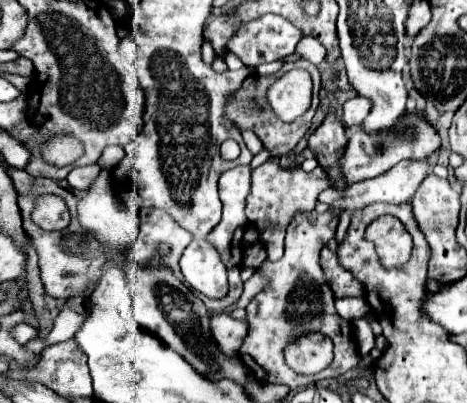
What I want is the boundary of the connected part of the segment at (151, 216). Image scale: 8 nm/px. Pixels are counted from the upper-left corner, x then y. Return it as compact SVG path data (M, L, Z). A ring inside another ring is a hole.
M152 207L142 209L140 219L142 219L142 229L140 229L138 241L134 243L132 251L128 253L126 261L120 267L124 267L128 261L148 263L148 259L156 251L156 243L166 241L172 245L172 251L164 261L166 261L166 265L170 265L170 269L176 273L176 277L180 281L184 281L179 261L182 257L182 251L186 249L186 245L192 239L190 233L186 229L182 229L178 223L174 223L174 219L170 219L170 215L162 209L152 209Z

